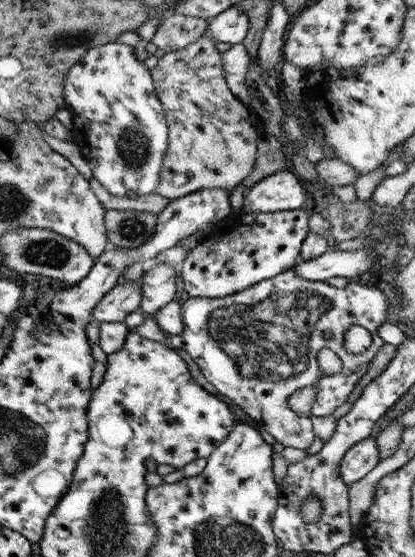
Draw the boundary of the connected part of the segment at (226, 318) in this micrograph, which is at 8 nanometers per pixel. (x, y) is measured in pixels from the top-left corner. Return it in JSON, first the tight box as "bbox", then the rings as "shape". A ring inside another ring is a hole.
{"bbox":[166,269,388,450],"shape":[[[288,269],[244,290],[224,295],[224,298],[184,297],[180,305],[182,332],[178,335],[166,334],[166,344],[174,350],[185,350],[216,393],[232,400],[249,418],[258,422],[275,442],[283,447],[305,450],[315,437],[311,418],[331,415],[338,406],[347,402],[354,385],[366,374],[370,360],[385,343],[377,336],[376,330],[388,320],[388,306],[386,294],[378,287],[354,282],[344,288],[334,288],[324,281],[298,278]],[[351,326],[361,326],[371,336],[370,344],[355,355],[351,355],[343,345],[344,333]],[[328,331],[331,332],[331,339],[324,339],[322,335]],[[322,348],[333,350],[338,355],[342,363],[340,372],[330,376],[321,374],[315,358]],[[310,383],[317,384],[314,403],[308,416],[298,416],[288,408],[288,400],[294,392],[299,392]]]}

